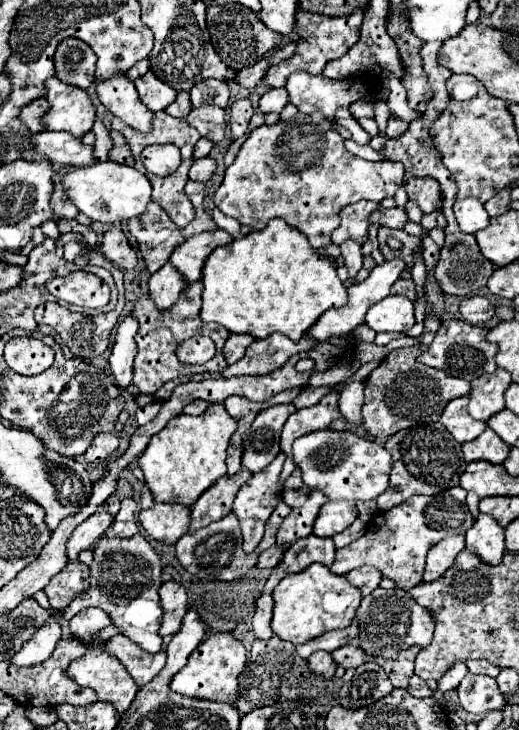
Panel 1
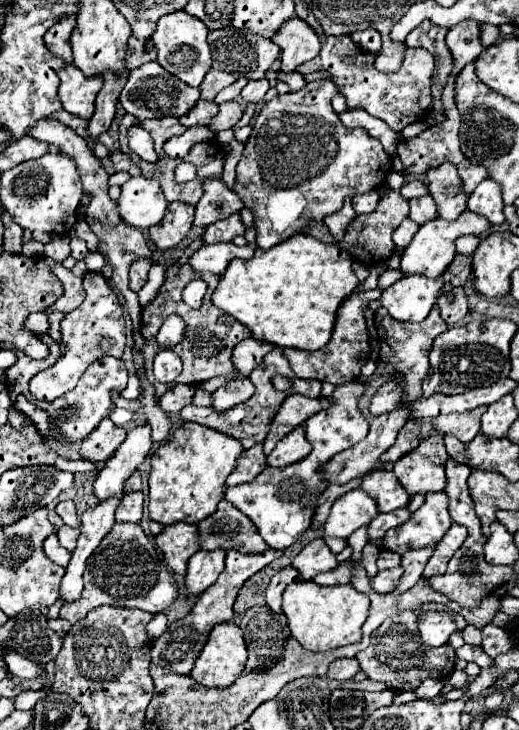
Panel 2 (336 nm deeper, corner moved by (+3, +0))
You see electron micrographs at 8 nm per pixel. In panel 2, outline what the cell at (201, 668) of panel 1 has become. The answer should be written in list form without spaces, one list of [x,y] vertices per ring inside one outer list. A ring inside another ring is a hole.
[[[233,622],[217,624],[189,676],[207,688],[225,688],[241,676],[245,662],[247,646],[241,628]]]

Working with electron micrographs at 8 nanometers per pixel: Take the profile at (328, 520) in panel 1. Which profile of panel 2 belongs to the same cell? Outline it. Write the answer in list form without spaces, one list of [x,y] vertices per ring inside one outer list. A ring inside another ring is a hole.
[[[351,490],[335,500],[331,514],[325,522],[325,534],[337,538],[349,538],[357,528],[365,526],[379,514],[375,500],[365,490]]]

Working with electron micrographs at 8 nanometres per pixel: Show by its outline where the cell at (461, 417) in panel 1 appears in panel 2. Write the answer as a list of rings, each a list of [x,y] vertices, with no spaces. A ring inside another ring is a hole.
[[[487,406],[463,412],[463,414],[449,414],[449,416],[437,416],[433,418],[435,430],[443,434],[451,434],[461,442],[471,442],[479,430],[481,430],[481,416],[485,414]]]

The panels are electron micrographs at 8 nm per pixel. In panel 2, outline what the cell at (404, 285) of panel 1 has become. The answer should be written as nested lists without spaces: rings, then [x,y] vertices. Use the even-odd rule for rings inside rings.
[[[457,254],[453,264],[449,266],[449,270],[445,270],[443,280],[445,280],[445,288],[457,288],[457,286],[465,286],[471,274],[471,258],[465,254]]]

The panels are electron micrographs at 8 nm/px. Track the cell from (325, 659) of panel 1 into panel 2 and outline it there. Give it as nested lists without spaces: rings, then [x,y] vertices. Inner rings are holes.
[[[341,658],[341,660],[335,660],[329,666],[327,676],[329,678],[335,678],[335,680],[351,680],[359,670],[361,668],[359,668],[357,658]]]

